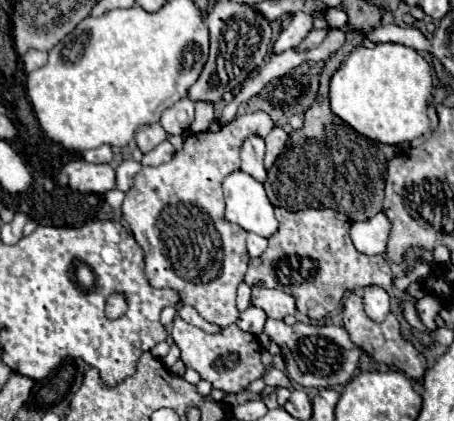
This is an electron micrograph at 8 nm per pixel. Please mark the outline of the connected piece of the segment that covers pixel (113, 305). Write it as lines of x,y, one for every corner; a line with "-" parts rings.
114,292
114,294
108,296
108,302
106,302
104,312
106,312
108,318
114,320
114,318
120,318
120,316
126,312
126,308
128,308
126,296
124,296
122,292

